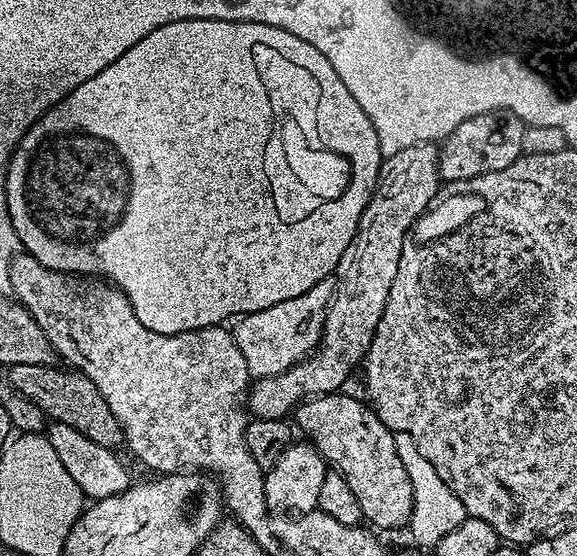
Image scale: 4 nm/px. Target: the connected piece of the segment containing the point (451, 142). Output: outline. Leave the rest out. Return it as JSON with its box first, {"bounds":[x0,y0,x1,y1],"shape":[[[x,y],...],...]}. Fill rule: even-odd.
{"bounds":[438,111,527,184],"shape":[[[485,111],[476,117],[468,117],[456,125],[451,135],[440,143],[438,174],[447,184],[454,181],[468,181],[500,169],[508,169],[522,156],[524,133],[527,124],[510,111]]]}

